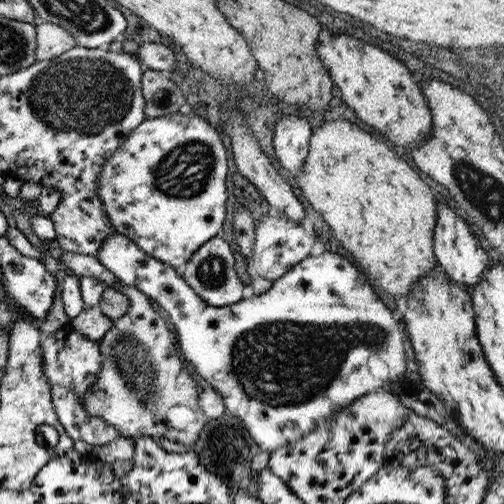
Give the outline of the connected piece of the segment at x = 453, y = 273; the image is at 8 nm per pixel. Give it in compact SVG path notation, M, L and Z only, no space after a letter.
M439 200L439 204L436 204L436 221L432 234L432 251L438 266L444 270L447 278L454 283L459 283L465 290L469 291L476 282L479 282L483 271L486 271L487 265L490 264L488 253L481 248L477 237L473 236L472 229L465 224L465 220L461 220L457 213L453 212L453 209L447 207L445 204L441 204L443 200Z

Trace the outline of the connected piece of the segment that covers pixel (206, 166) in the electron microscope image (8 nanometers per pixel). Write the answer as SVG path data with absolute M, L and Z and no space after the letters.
M171 113L141 121L100 166L96 195L110 225L145 254L171 267L185 264L210 238L221 234L225 220L227 156L217 130L197 116Z

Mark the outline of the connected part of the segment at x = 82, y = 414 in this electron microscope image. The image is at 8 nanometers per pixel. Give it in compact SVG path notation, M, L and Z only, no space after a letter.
M57 331L42 336L40 341L41 348L41 362L43 376L48 380L51 404L54 413L57 415L60 425L64 428L67 436L71 440L81 440L90 445L92 449L94 446L107 444L110 440L115 440L120 436L120 432L109 423L106 423L100 416L90 415L86 413L83 403L84 396L87 389L96 383L99 371L101 370L102 356L99 350L98 341L89 340L82 337L81 334L61 334Z

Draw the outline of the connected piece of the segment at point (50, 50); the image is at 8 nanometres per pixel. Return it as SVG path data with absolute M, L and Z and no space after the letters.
M43 21L35 27L35 32L35 62L53 59L75 47L71 33L51 22Z

